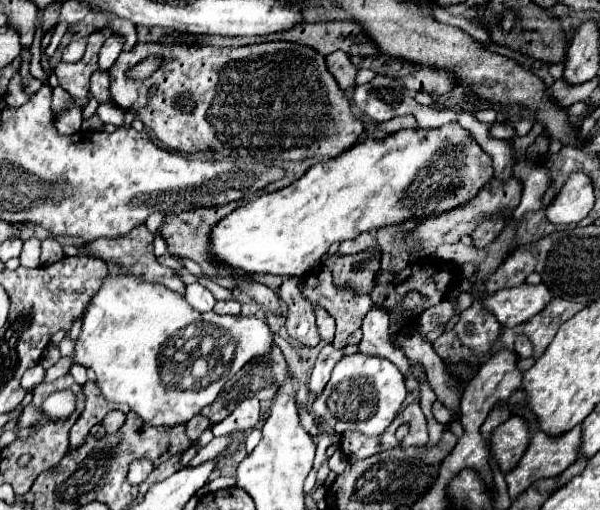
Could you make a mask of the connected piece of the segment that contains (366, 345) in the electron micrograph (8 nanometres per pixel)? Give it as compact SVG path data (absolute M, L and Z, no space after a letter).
M372 307L368 311L362 321L361 329L364 337L358 345L358 353L387 358L401 373L404 373L404 376L410 374L410 361L388 339L388 315L382 307Z

